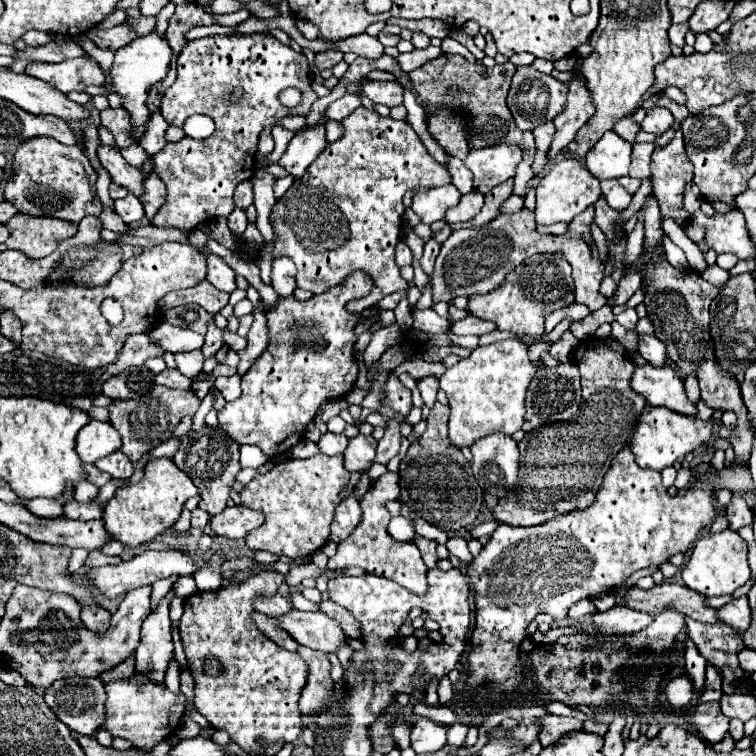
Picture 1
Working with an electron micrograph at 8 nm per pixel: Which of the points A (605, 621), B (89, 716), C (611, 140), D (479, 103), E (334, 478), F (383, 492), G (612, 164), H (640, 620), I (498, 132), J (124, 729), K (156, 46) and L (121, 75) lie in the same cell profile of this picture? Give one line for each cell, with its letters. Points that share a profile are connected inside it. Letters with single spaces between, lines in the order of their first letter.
A H
B
C G
D I
E
F
J
K L

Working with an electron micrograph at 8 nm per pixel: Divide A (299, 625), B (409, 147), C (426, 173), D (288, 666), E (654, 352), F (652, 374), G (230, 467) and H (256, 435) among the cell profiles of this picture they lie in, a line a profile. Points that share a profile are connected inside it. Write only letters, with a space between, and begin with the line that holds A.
A
B C
D
E
F
G
H

